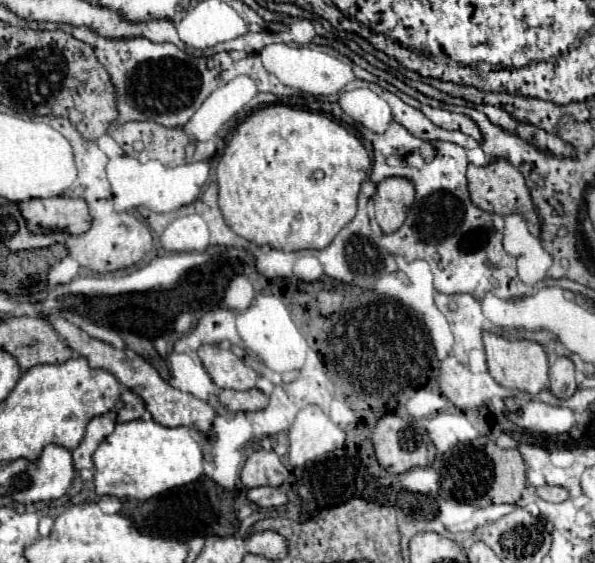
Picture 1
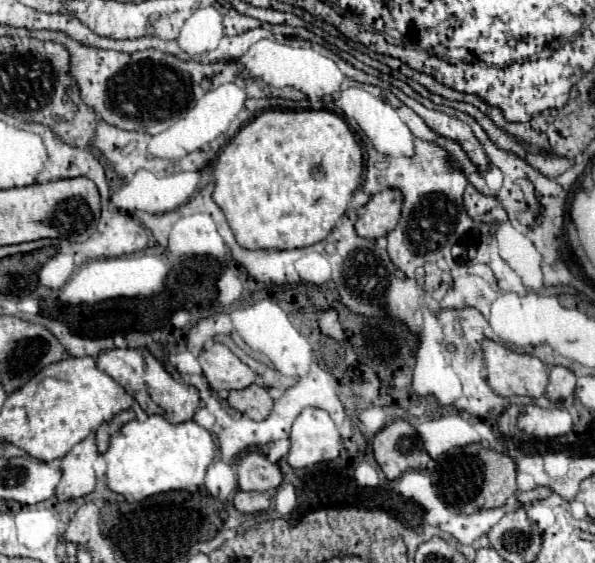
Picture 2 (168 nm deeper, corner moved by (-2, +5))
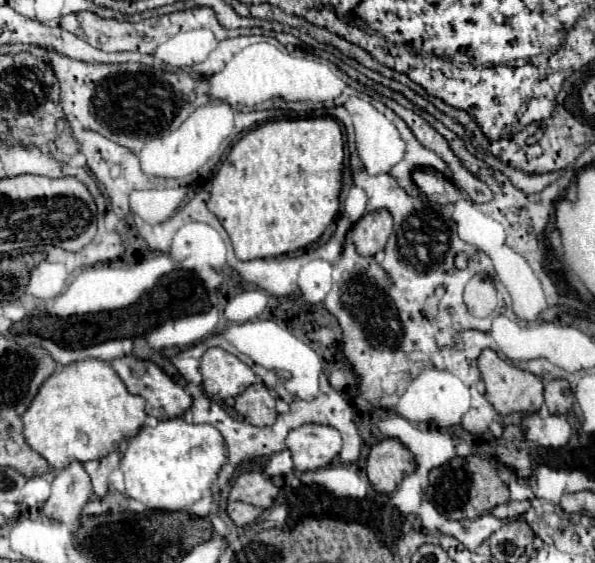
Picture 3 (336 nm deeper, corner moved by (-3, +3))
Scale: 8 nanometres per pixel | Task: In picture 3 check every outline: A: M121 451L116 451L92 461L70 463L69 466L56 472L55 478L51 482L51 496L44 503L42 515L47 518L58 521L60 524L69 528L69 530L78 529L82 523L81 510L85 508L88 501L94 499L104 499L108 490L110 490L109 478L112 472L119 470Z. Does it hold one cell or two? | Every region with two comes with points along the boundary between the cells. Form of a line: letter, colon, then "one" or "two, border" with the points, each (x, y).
A: two, border (83, 464), (82, 467), (90, 479), (93, 497)

